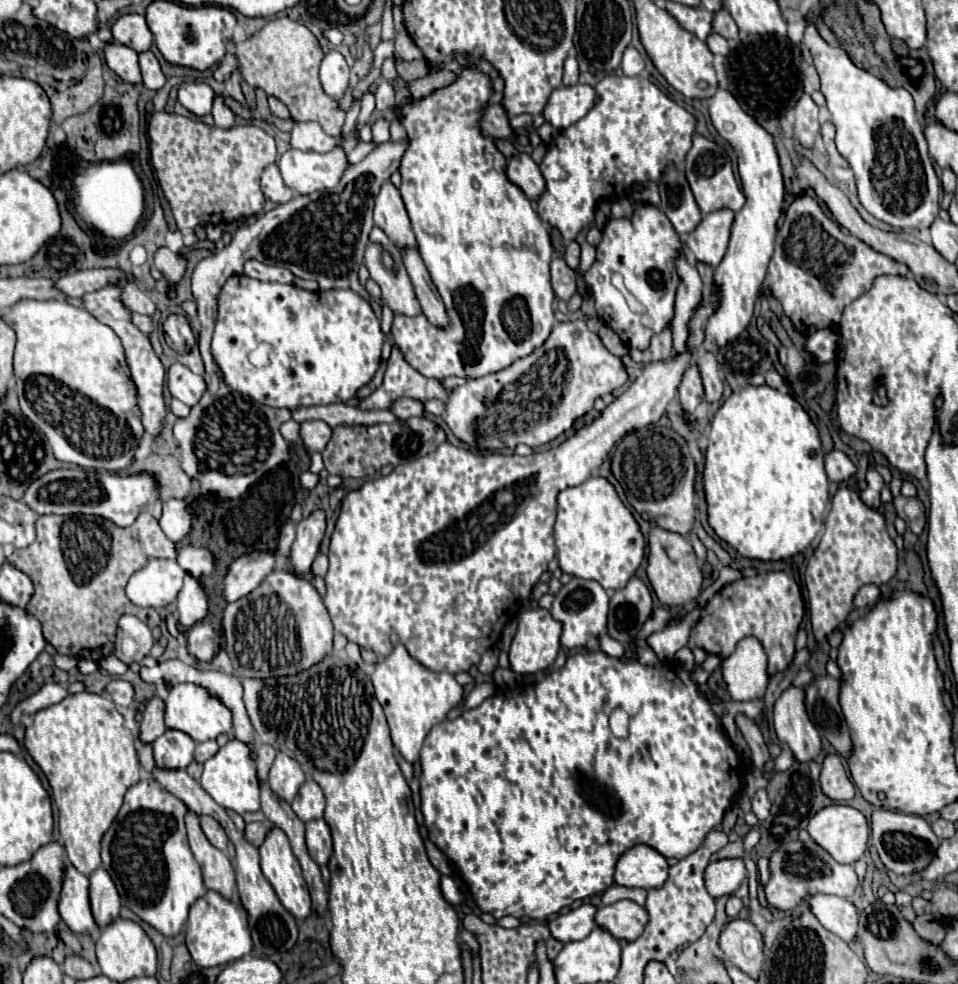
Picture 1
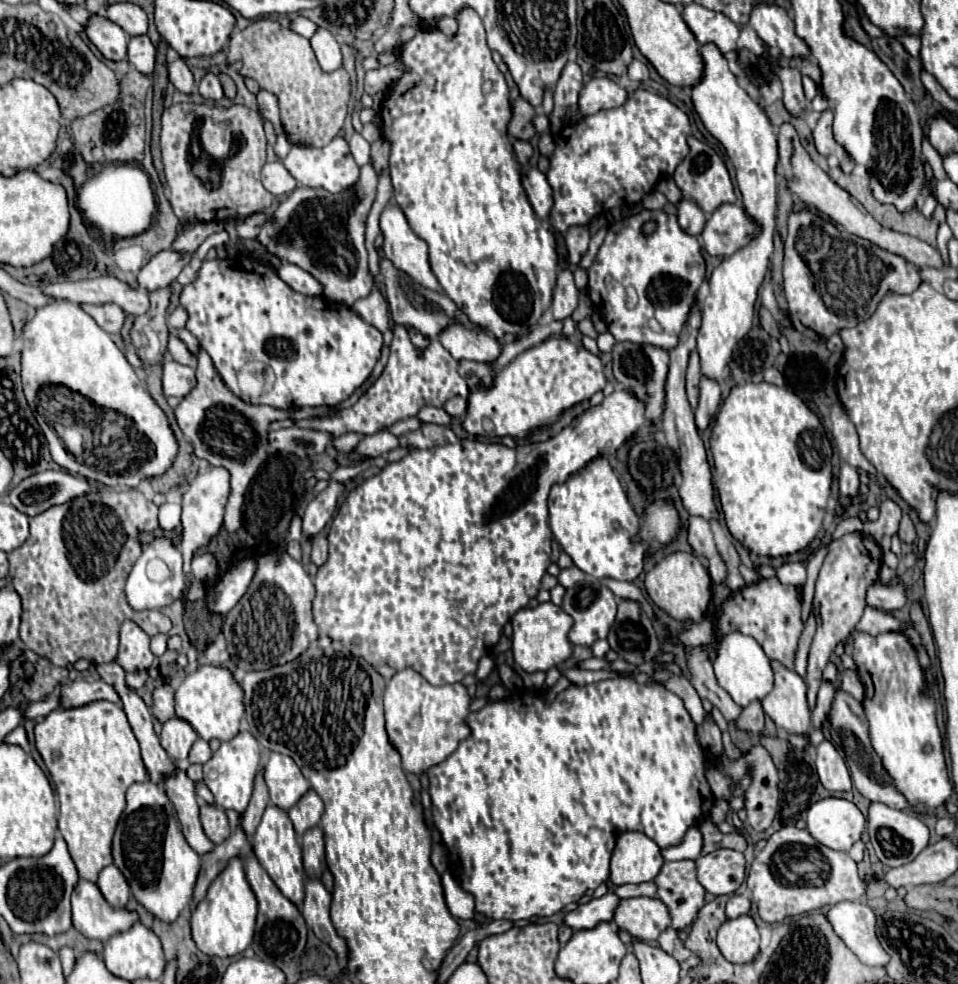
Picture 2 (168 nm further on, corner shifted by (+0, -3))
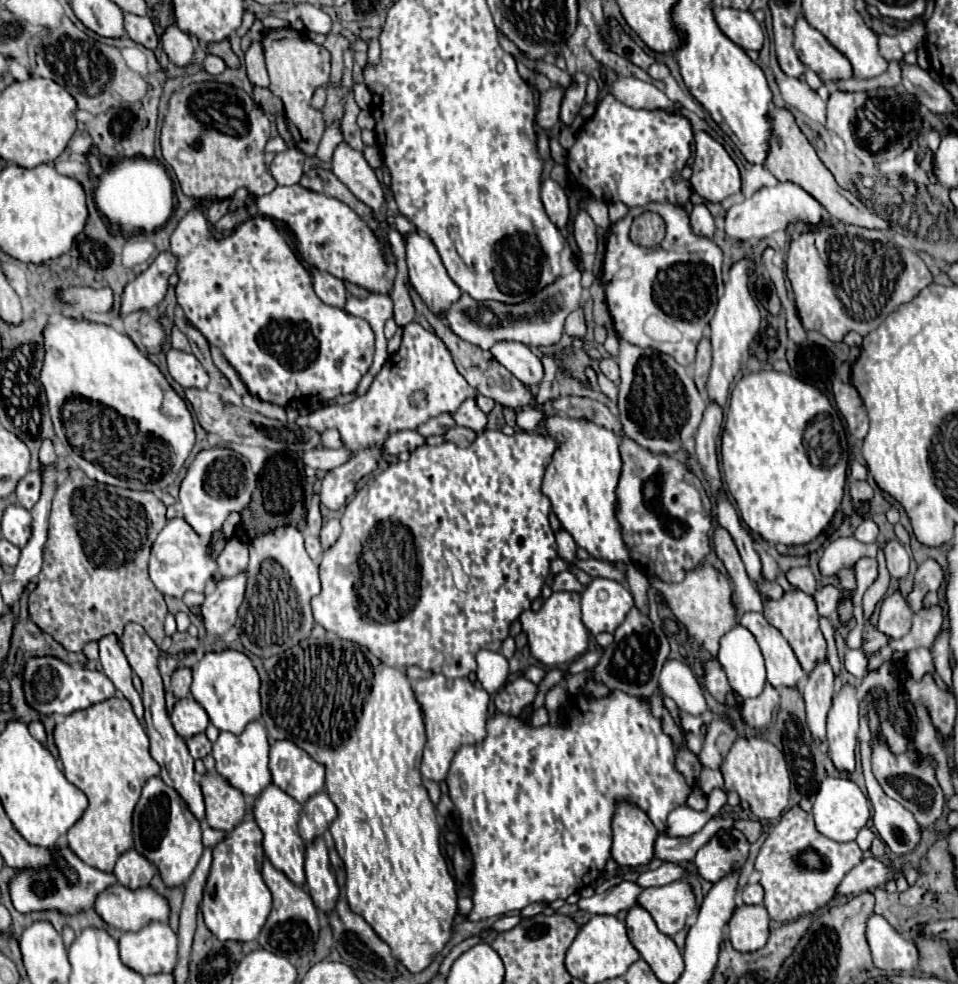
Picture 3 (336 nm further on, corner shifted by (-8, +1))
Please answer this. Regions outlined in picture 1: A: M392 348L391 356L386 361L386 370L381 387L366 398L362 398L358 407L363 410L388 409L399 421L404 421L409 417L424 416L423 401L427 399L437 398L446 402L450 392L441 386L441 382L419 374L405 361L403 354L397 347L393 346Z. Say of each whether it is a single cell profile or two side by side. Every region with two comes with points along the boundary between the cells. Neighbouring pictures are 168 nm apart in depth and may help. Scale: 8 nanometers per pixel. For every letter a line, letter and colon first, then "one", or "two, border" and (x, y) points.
A: two, border (422, 402), (415, 398), (400, 396), (388, 409)

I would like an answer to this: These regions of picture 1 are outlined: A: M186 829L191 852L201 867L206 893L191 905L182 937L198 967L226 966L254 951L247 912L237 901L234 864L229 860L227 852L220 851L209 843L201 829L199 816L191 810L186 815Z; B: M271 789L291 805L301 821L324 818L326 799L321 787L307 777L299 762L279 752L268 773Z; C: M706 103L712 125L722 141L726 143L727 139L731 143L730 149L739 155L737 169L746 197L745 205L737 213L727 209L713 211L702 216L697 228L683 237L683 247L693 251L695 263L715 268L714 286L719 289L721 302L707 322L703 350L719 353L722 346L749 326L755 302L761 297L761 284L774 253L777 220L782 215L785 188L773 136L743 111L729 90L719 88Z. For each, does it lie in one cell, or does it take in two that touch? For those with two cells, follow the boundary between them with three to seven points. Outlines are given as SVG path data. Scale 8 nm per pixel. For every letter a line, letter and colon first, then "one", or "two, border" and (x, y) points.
A: two, border (206, 890), (215, 890), (228, 900), (236, 900)
B: two, border (307, 777), (298, 787), (290, 803)
C: two, border (734, 213), (726, 250), (715, 268)

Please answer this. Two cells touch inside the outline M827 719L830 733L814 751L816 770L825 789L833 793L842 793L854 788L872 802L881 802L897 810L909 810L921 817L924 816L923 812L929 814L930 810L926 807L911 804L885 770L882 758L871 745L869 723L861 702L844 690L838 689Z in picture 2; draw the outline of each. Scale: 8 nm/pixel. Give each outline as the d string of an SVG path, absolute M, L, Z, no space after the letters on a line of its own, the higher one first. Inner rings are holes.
M842 689L835 692L832 707L828 713L827 724L830 727L830 733L827 739L844 756L848 770L851 775L852 787L859 791L864 798L872 802L881 802L897 810L909 810L912 814L923 817L923 812L929 814L930 810L919 804L911 804L905 795L899 791L893 781L893 778L885 770L882 758L877 755L869 736L869 723L864 712L863 704L858 702Z
M825 738L814 751L816 770L821 784L833 793L853 789L845 758L833 743Z

